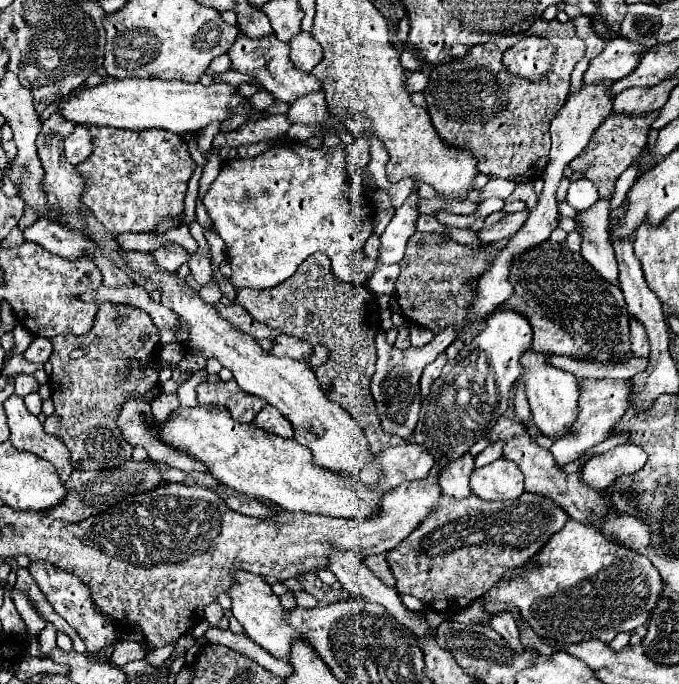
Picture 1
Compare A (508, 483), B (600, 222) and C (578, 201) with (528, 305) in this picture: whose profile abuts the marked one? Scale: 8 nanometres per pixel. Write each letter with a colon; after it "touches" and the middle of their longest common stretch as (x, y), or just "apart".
A: apart
B: touches (597, 271)
C: apart

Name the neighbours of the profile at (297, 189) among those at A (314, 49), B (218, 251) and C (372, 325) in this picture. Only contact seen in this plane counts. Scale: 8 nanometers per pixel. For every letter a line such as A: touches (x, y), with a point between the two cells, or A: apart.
A: apart
B: touches (221, 239)
C: touches (295, 272)

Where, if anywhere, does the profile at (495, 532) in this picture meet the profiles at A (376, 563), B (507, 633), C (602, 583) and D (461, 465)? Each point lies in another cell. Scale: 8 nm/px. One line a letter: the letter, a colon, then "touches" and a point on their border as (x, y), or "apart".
A: touches (390, 570)
B: apart
C: touches (477, 599)
D: touches (456, 498)

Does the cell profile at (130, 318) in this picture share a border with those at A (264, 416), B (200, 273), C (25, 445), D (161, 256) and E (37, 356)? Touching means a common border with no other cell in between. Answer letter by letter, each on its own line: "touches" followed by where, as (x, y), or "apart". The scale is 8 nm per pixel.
A: apart
B: apart
C: touches (61, 441)
D: apart
E: touches (52, 349)

